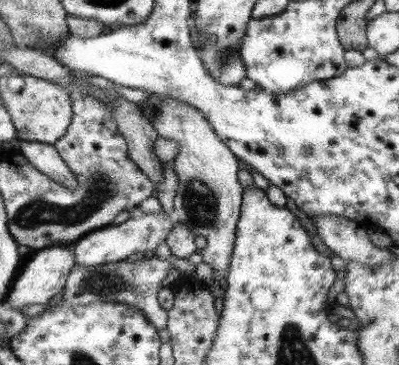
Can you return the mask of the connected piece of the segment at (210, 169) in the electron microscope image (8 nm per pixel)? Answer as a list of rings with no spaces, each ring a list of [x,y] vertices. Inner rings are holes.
[[[147,93],[147,101],[139,105],[143,114],[146,114],[160,136],[177,141],[180,146],[179,154],[172,161],[179,177],[174,219],[187,226],[196,236],[206,238],[207,246],[201,251],[203,262],[217,270],[211,282],[220,280],[232,260],[243,205],[244,188],[237,179],[237,171],[241,168],[238,158],[226,143],[221,142],[216,131],[196,108],[170,96]]]

